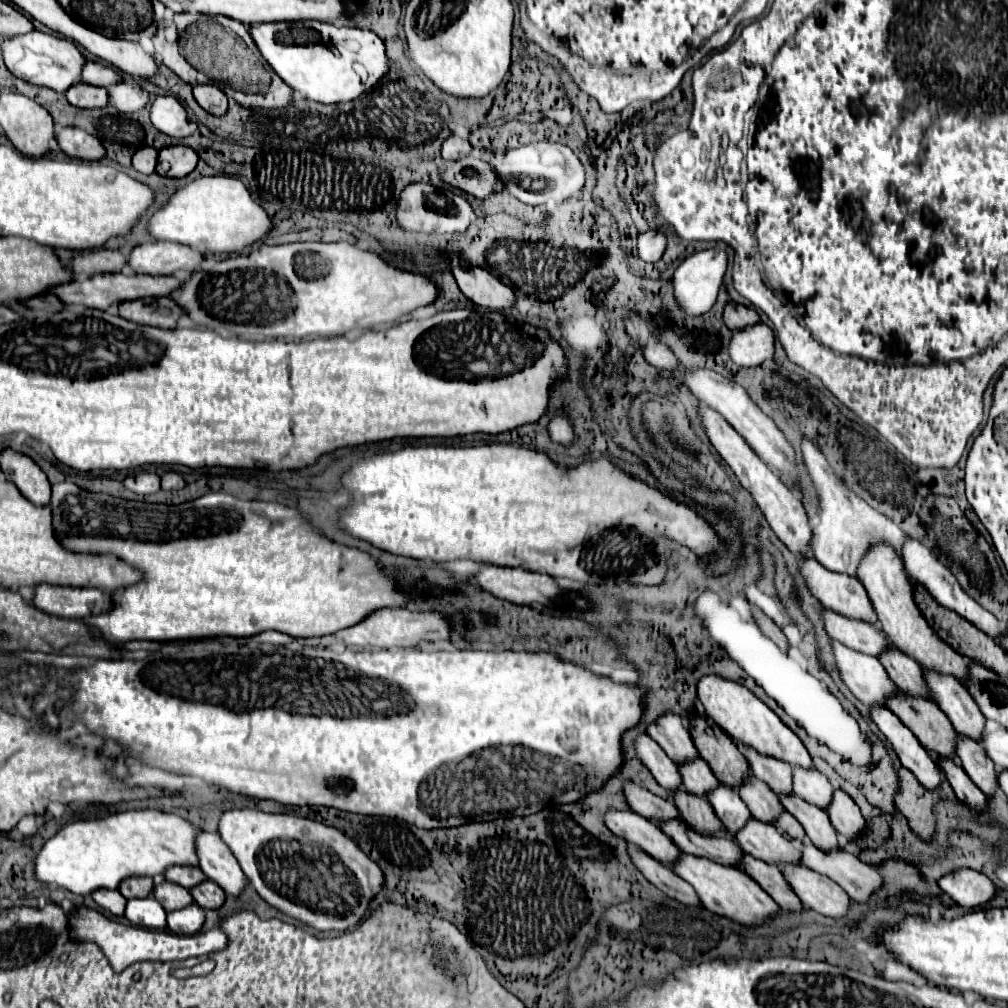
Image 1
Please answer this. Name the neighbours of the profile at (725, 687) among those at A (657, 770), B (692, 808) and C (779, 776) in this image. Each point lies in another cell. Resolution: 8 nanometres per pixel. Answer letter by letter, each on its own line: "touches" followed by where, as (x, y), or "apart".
A: apart
B: apart
C: touches (767, 753)

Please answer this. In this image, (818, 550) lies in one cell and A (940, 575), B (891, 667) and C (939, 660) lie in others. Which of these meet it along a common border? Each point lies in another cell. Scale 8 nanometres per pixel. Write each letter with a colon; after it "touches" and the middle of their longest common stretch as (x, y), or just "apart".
A: touches (901, 544)
B: apart
C: touches (870, 546)

